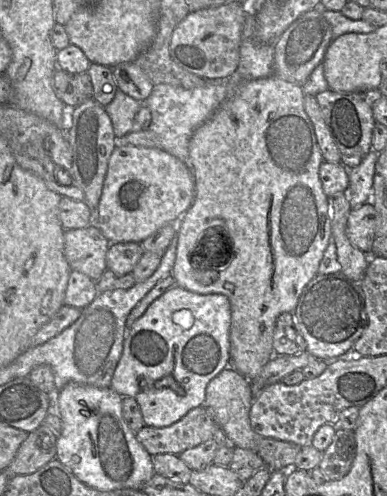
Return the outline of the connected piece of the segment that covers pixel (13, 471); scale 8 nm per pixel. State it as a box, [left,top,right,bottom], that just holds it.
[5,424,58,476]

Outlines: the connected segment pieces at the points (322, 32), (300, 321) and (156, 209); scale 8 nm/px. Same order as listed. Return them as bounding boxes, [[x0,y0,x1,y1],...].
[[273,7,333,85],[293,271,368,365],[94,143,195,243]]

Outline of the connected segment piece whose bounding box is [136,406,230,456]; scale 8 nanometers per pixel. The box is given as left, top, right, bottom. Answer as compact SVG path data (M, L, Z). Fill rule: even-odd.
M205 406L190 410L176 423L162 428L144 425L137 433L137 440L151 455L175 454L214 440L219 446L230 444L220 426Z

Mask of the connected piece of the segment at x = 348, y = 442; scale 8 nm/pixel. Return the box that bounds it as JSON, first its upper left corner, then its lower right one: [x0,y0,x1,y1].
[319,428,355,480]

